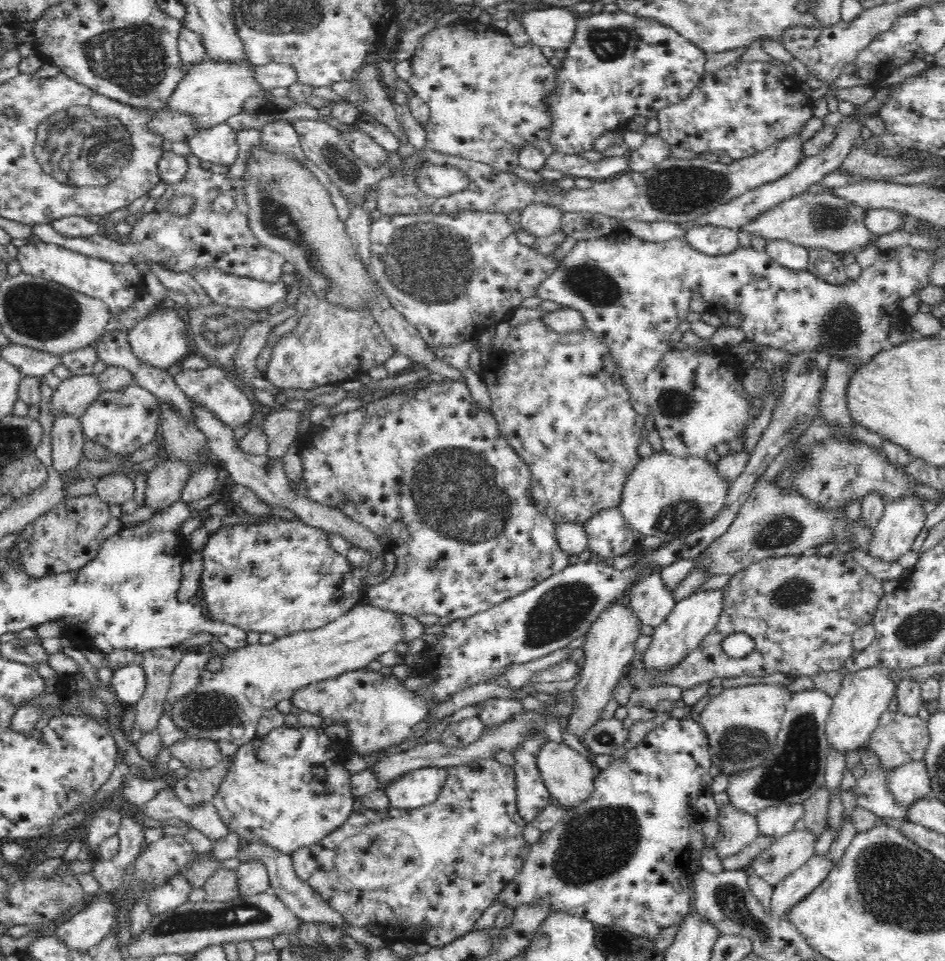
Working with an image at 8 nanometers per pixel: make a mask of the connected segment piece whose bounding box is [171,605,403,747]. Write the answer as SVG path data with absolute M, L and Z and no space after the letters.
M366 605L356 606L334 622L326 623L322 628L313 631L300 631L277 637L270 644L247 644L242 648L235 648L222 656L222 666L218 672L210 672L205 667L198 674L198 682L194 684L194 688L171 703L171 720L189 740L206 740L216 744L225 740L240 747L257 733L257 724L264 711L276 709L278 702L291 700L295 692L309 684L328 680L351 670L364 669L364 666L384 652L393 650L402 637L401 624L396 614Z

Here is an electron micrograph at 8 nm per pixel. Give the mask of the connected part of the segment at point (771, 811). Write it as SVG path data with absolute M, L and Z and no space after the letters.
M781 804L761 810L756 819L759 834L783 837L799 827L804 809L801 804Z

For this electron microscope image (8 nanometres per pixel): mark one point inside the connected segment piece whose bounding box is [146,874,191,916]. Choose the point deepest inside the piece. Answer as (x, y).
(174, 894)

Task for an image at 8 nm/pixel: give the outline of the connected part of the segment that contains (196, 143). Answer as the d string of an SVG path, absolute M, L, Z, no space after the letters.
M228 122L200 129L188 140L191 152L206 164L231 165L238 154L237 131Z

